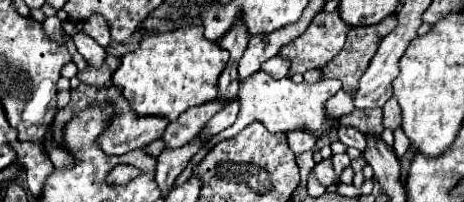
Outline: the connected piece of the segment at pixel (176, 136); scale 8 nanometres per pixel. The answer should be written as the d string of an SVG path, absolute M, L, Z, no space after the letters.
M211 101L205 103L203 107L191 107L187 109L175 123L169 123L163 141L169 149L173 147L183 147L187 145L191 139L197 137L197 133L201 131L201 127L217 113L225 107L225 101Z

